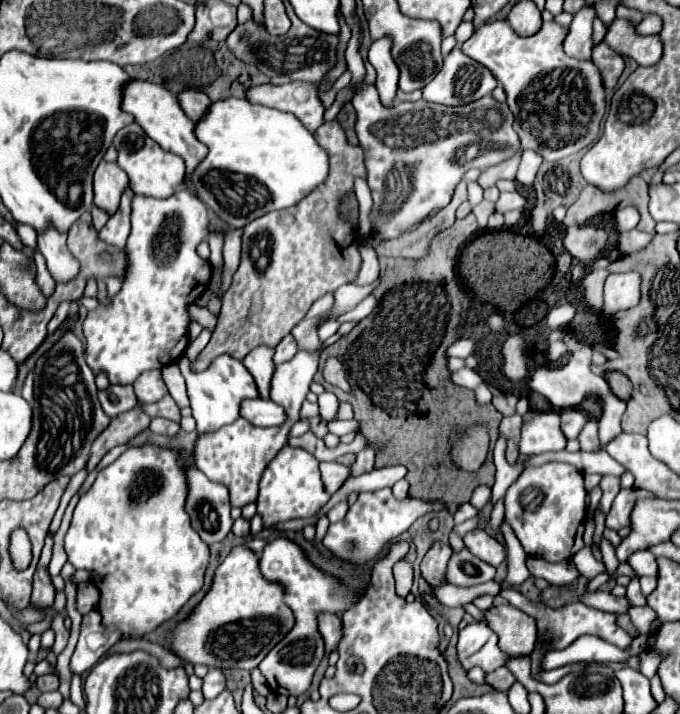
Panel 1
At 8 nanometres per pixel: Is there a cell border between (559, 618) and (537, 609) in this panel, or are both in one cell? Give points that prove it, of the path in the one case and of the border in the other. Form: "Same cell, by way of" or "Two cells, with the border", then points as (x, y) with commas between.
Same cell, by way of (548, 614)

